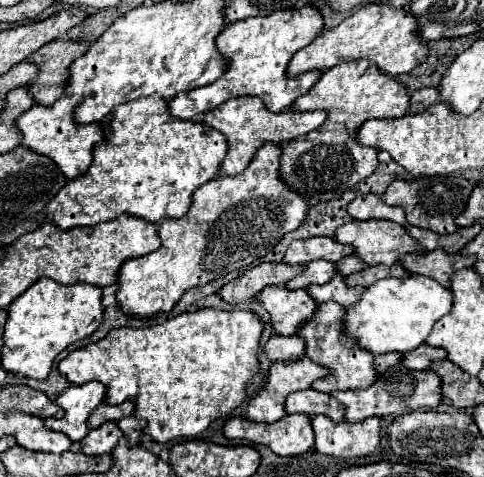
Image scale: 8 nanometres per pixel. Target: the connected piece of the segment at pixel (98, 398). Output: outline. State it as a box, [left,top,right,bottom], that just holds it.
[44,381,106,441]

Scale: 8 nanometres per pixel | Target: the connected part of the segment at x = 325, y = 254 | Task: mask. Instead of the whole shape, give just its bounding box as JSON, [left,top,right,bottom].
[284,237,354,265]

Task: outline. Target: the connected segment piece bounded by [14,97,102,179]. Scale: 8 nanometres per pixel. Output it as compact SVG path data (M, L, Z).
M62 97L50 107L34 105L28 111L24 111L14 123L16 129L22 135L20 145L52 159L68 179L78 177L84 171L88 171L90 161L92 161L92 147L102 141L102 127L100 125L96 125L96 123L92 123L92 125L74 123L72 111L74 111L76 103L80 103L80 97Z

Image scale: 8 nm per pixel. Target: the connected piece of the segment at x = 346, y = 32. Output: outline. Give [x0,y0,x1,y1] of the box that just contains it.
[286,3,428,77]

